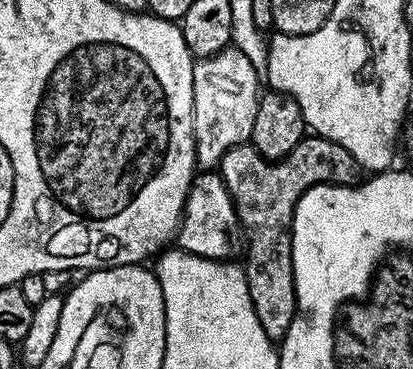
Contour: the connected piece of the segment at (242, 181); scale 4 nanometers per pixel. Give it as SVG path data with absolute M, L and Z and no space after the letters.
M307 134L301 142L297 142L297 146L293 146L293 150L289 150L287 156L279 160L266 160L249 142L233 146L221 158L217 171L233 198L239 215L241 232L245 237L245 256L247 252L245 275L249 286L249 298L257 314L257 322L261 322L261 330L265 330L270 340L281 342L295 317L295 271L291 261L291 219L295 216L297 202L314 184L360 183L359 163L357 158L353 158L353 154L349 154L349 150L345 150L345 146L327 140L323 136Z

